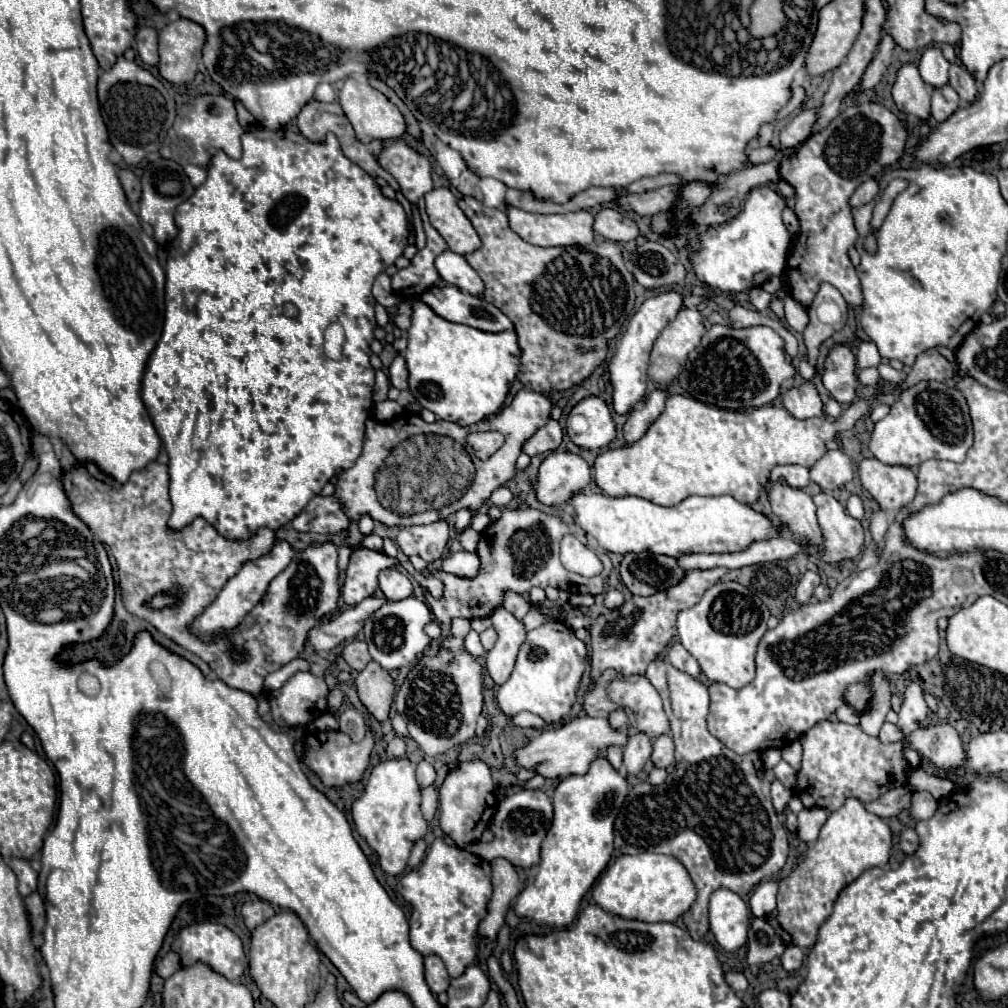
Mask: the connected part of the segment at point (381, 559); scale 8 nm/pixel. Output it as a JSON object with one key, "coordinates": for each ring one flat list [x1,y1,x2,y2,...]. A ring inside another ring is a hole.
{"coordinates":[[357,547,351,553,349,567,345,571,345,583,341,589,341,599,345,605,357,605,363,599,375,595,377,575,383,569,397,567,397,557,389,557,383,551,373,551,367,547]]}

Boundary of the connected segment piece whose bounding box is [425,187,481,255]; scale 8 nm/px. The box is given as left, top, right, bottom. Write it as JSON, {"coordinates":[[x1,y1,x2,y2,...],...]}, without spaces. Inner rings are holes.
{"coordinates":[[441,187,429,191,425,195,425,207,431,225,439,231,439,235,445,239,453,253,467,255,481,247,477,231,473,229,465,213,459,209,457,199,449,189]]}

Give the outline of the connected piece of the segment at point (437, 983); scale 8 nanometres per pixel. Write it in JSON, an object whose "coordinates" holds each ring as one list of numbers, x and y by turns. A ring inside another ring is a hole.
{"coordinates":[[437,955,425,957,425,981,433,993,445,991,449,987,449,975,443,961]]}

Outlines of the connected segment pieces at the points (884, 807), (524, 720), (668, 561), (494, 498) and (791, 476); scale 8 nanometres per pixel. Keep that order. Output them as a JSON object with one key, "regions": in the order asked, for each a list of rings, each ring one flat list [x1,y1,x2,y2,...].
{"regions":[[[895,787,895,789,889,789,885,795,881,795,879,799,865,803,865,809,873,815,889,819,897,815,897,811,907,809,909,801,911,801,911,791,907,787]],[[523,711,512,717,512,722,522,728,536,728,541,729,546,725,545,721,539,716]],[[627,553,621,561,621,579,633,595,649,597,685,579,675,557,653,553]],[[499,487,499,489,495,489,495,491,491,493,489,501,491,501,493,505,497,505,499,509,503,509,503,507,511,501,511,491,509,491,507,487]],[[779,465,779,467,773,467,769,479,771,481,779,481,779,483,787,483,789,487,795,487,795,489,805,489,811,483,809,469,799,467,799,465]]]}

